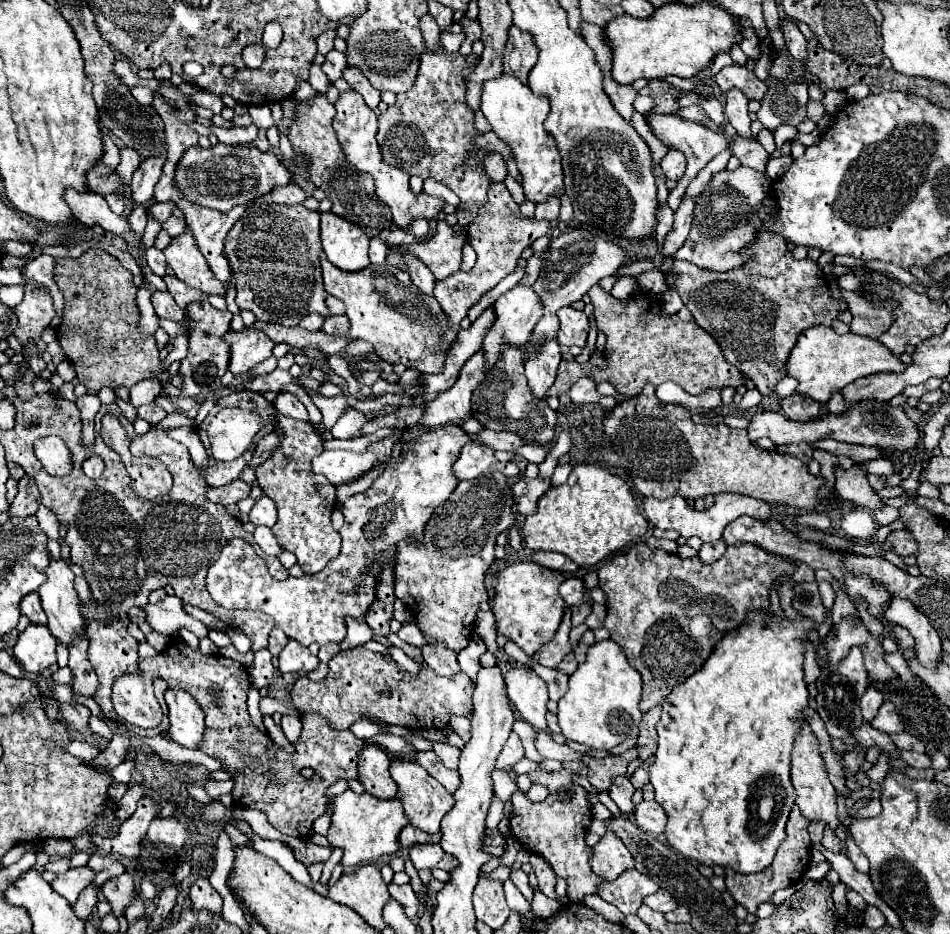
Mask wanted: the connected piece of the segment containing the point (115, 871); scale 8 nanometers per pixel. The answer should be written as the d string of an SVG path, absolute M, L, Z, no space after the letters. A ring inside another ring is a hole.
M95 852L89 860L89 866L97 872L93 884L103 886L103 882L107 882L113 876L119 876L125 872L125 864L121 860L115 860L115 856L107 856L107 854L99 854Z

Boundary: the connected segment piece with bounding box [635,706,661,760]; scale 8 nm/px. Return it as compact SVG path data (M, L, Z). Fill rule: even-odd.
M655 706L651 708L643 720L641 720L641 732L639 732L639 738L637 738L637 752L639 752L639 760L647 760L655 748L657 748L657 732L655 732L655 726L659 722L659 716L661 716L661 706Z

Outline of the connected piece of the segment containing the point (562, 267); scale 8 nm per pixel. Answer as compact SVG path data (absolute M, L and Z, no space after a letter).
M575 228L571 232L561 234L559 238L551 240L549 250L541 256L543 260L543 268L541 274L537 278L537 282L533 284L533 290L541 296L545 310L543 310L543 318L537 322L535 330L533 330L533 344L537 344L541 338L553 338L557 328L559 328L559 320L557 320L557 310L563 306L571 306L573 302L581 300L581 296L599 280L613 276L623 264L631 262L633 258L621 250L621 246L601 238L601 236L593 236L589 232L583 232L583 228Z

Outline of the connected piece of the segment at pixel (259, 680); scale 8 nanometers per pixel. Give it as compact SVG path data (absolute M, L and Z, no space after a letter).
M261 648L255 652L253 670L249 670L249 679L255 688L269 686L275 676L275 666L271 664L271 652L267 648Z

